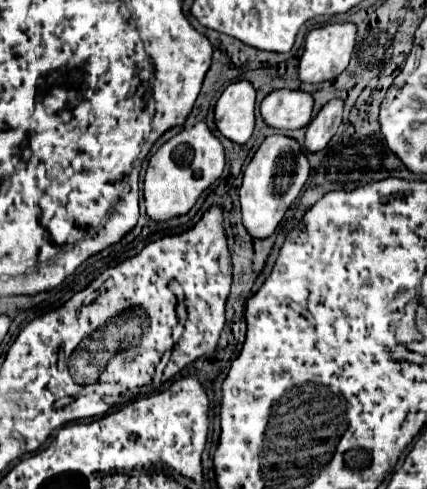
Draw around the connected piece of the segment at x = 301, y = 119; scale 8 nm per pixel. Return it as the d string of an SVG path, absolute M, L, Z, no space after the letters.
M272 90L260 104L260 114L274 128L304 128L312 118L314 98L304 90Z

